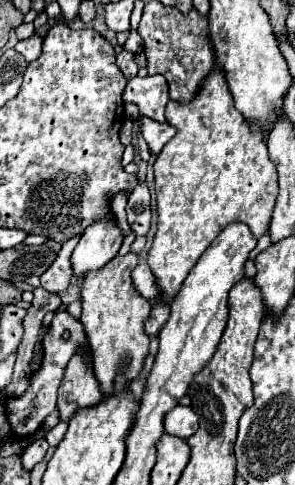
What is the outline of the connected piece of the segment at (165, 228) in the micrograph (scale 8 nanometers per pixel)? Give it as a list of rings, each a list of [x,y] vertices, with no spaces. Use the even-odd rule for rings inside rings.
[[[215,62],[211,74],[203,80],[199,94],[191,102],[173,102],[169,100],[165,110],[167,122],[177,128],[177,134],[163,146],[155,160],[155,190],[157,190],[157,234],[151,244],[147,262],[157,276],[159,288],[163,290],[159,300],[173,298],[189,270],[197,264],[201,254],[209,244],[219,236],[219,232],[235,222],[245,222],[255,238],[261,238],[269,230],[271,214],[277,198],[277,170],[267,154],[265,136],[261,130],[253,130],[253,122],[245,118],[233,104],[231,92],[223,68]]]

